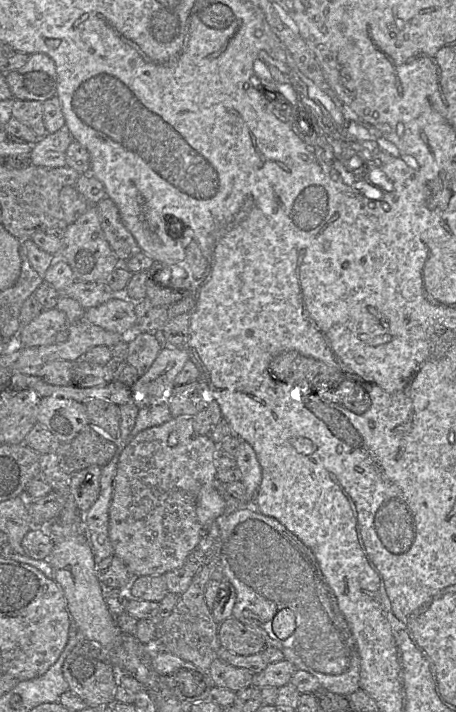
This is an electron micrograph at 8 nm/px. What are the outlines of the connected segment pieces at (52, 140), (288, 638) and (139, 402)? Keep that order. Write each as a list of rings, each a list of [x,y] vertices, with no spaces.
[[[66,128],[39,138],[32,145],[29,155],[31,165],[48,169],[67,167],[66,150],[73,140]]]
[[[214,482],[214,486],[226,502],[224,516],[220,520],[219,563],[225,579],[236,592],[232,618],[261,636],[266,646],[279,649],[297,670],[315,676],[320,688],[343,696],[360,689],[360,657],[354,637],[311,549],[275,518],[263,515],[251,505],[242,505],[225,491],[221,482]]]
[[[166,345],[161,349],[148,372],[131,387],[133,402],[138,408],[168,403],[175,378],[189,360],[186,349],[172,348]]]

